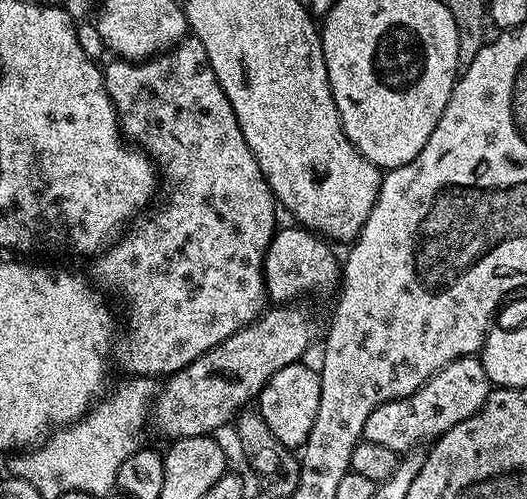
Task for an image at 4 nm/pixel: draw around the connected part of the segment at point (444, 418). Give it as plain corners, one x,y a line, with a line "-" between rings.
480,357
456,358
435,372
435,376
428,378
411,396
377,406
375,412
367,416
364,441
383,444
383,448
398,452
416,451
421,445
424,447
442,438
451,428
455,428
455,424
475,416
475,412
483,408
490,389
491,383

